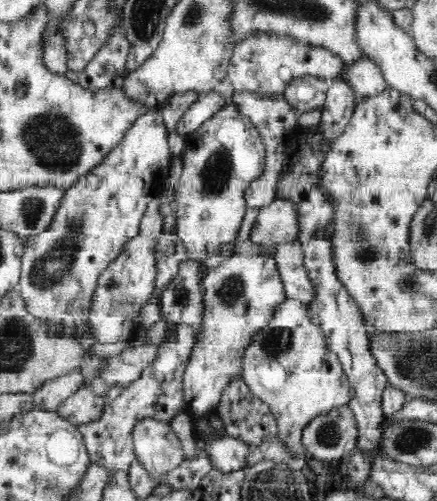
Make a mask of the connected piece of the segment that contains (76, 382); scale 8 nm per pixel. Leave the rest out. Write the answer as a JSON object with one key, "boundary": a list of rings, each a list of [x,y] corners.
{"boundary":[[[81,366],[77,367],[69,374],[48,380],[33,392],[33,409],[46,412],[56,412],[61,408],[61,404],[73,396],[85,382],[85,377],[81,373]]]}

